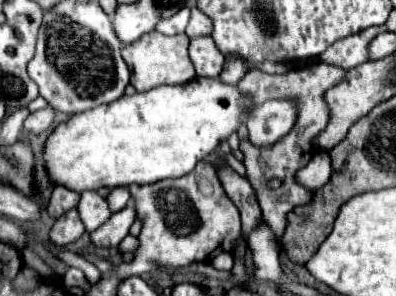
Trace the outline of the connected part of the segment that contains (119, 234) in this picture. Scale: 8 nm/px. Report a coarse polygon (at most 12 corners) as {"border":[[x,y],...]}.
{"border":[[134,206],[114,212],[90,234],[92,244],[114,248],[136,220]]}

